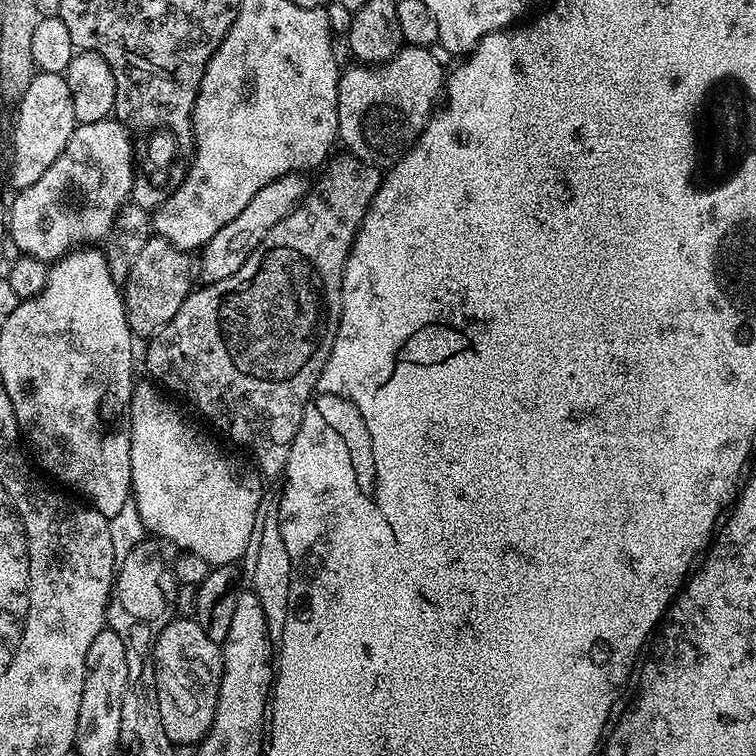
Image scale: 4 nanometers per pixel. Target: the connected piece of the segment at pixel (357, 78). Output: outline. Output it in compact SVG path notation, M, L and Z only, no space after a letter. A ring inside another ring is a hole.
M411 46L401 47L400 51L392 57L391 60L385 60L382 64L362 64L353 63L353 68L345 67L340 73L338 82L338 130L339 139L345 144L347 151L353 156L357 156L362 162L375 164L377 166L391 166L416 143L416 140L422 134L422 130L428 125L428 120L434 114L434 109L441 103L442 93L446 88L446 68L438 65L437 60L433 59L428 48L413 48Z

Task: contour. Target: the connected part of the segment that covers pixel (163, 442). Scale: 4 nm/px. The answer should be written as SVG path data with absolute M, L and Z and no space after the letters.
M137 383L132 390L132 401L130 402L130 474L132 475L131 503L138 506L138 514L142 518L144 527L153 536L167 542L169 545L177 544L177 549L185 552L193 552L204 558L209 566L217 564L236 564L247 552L249 544L252 543L258 532L258 521L262 516L262 503L260 499L264 496L264 484L259 471L247 468L244 464L239 464L236 460L231 460L210 437L204 432L199 432L192 424L184 424L184 416L167 400L169 397L155 383Z

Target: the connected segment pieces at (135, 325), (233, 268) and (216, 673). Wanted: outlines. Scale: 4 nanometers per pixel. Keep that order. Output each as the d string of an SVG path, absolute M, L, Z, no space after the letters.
M153 234L146 242L146 246L142 246L138 259L134 261L134 266L130 266L130 274L122 285L126 322L133 337L155 336L158 330L162 330L162 326L166 326L166 322L170 322L170 318L174 318L174 314L178 314L178 306L186 302L193 288L193 257L187 252L181 252L170 242L166 242L166 238Z
M293 174L262 186L262 190L258 190L258 194L254 194L254 198L246 202L246 210L242 210L238 218L226 222L226 226L222 226L222 230L218 230L218 234L214 234L214 238L210 238L210 242L199 249L198 280L201 285L222 282L222 278L230 278L230 274L238 271L238 266L242 266L242 262L250 258L258 242L262 242L262 238L266 238L266 234L270 234L270 230L274 230L274 226L278 226L278 222L282 222L286 214L296 209L306 191L304 178L303 175Z
M173 618L156 635L156 642L152 645L152 660L156 663L158 706L162 718L162 730L166 730L166 738L170 738L176 746L199 745L214 722L214 714L218 706L218 690L224 673L224 653L221 645L210 642L210 637L202 630L202 626L198 626L195 618Z

